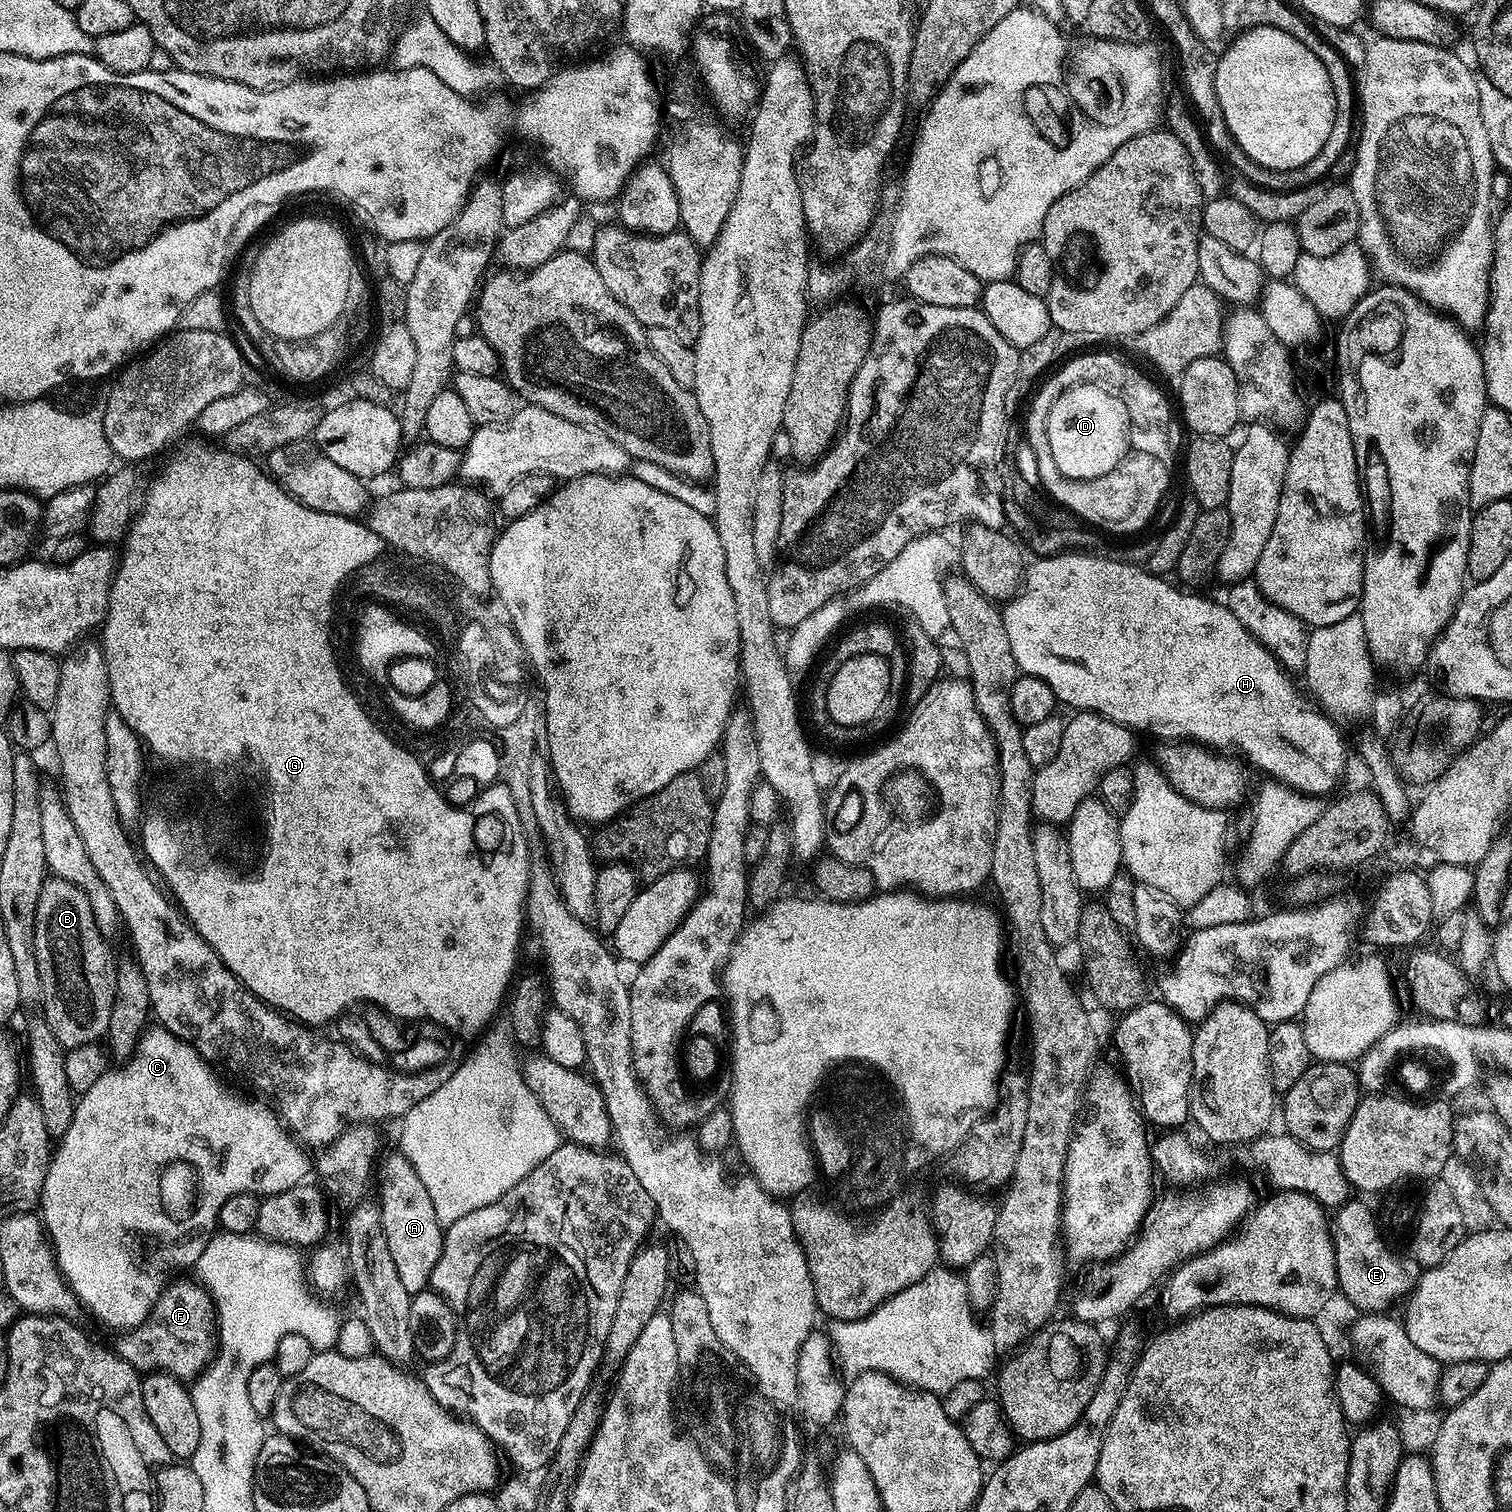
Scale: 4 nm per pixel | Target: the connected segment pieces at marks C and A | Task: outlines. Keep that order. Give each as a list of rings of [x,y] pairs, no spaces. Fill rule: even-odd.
[[[159,1026],[149,1027],[132,1049],[131,1056],[121,1064],[124,1064],[121,1068],[113,1067],[104,1072],[102,1078],[98,1078],[98,1082],[94,1082],[94,1086],[90,1086],[90,1090],[83,1092],[77,1099],[70,1130],[66,1130],[64,1137],[59,1139],[58,1147],[48,1161],[44,1192],[40,1195],[38,1208],[42,1213],[43,1227],[56,1253],[56,1264],[77,1299],[83,1305],[85,1303],[100,1319],[120,1328],[119,1330],[126,1330],[139,1325],[152,1312],[157,1297],[169,1281],[168,1268],[191,1269],[195,1265],[202,1250],[206,1250],[206,1242],[210,1242],[217,1231],[219,1212],[228,1198],[247,1192],[263,1198],[305,1183],[310,1176],[310,1156],[308,1160],[304,1153],[305,1145],[289,1131],[283,1119],[267,1103],[264,1105],[256,1100],[239,1100],[218,1077],[212,1076],[213,1069],[209,1061],[196,1053],[185,1040],[178,1039],[173,1032]]]
[[[402,1154],[395,1155],[386,1157],[381,1168],[379,1165],[378,1203],[382,1210],[382,1230],[386,1230],[386,1246],[390,1246],[390,1258],[394,1258],[394,1270],[398,1270],[402,1286],[415,1294],[429,1287],[432,1271],[442,1254],[445,1229],[438,1214],[434,1214],[434,1202],[414,1166],[410,1166]]]

